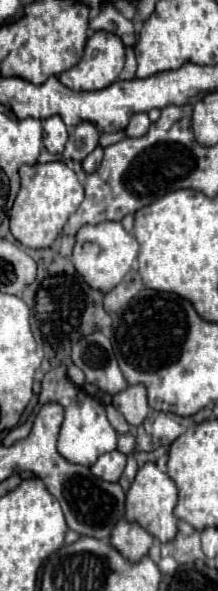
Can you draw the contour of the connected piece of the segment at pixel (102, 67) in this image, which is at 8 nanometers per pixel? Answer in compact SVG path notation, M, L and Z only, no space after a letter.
M97 31L85 45L83 59L69 71L59 75L59 81L73 91L105 89L117 81L125 65L125 47L113 33Z

